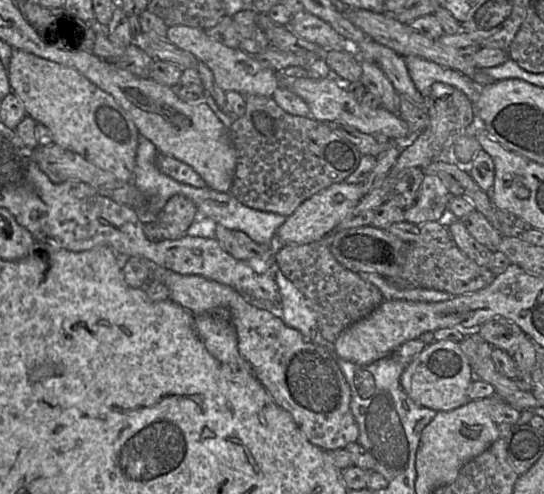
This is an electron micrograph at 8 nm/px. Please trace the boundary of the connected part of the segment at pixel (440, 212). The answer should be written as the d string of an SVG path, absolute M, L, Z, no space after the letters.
M424 175L413 203L404 210L404 220L410 223L438 222L443 218L451 195L441 179Z

